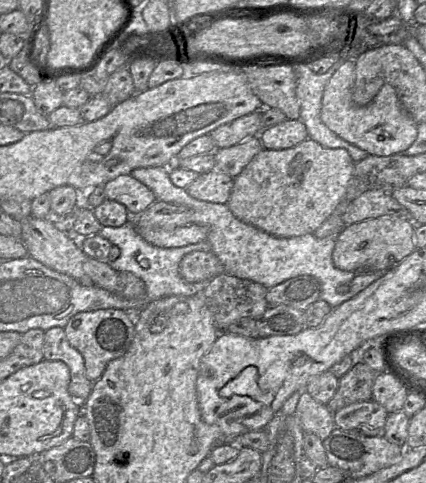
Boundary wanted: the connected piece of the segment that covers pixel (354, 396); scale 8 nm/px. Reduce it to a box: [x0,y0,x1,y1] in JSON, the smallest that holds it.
[327,361,376,413]

